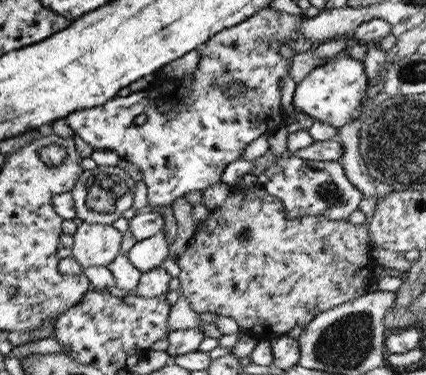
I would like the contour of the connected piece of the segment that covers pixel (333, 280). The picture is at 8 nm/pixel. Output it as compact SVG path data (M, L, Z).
M237 182L234 186L232 186L231 193L227 196L227 199L219 205L219 207L214 208L213 210L210 210L209 214L207 215L206 219L199 221L198 228L196 231L194 231L194 234L191 238L190 243L186 247L185 252L180 255L177 259L179 269L181 269L181 272L179 274L179 281L181 282L181 289L183 295L189 300L189 303L191 304L191 309L193 311L196 311L199 313L217 313L219 315L225 315L225 317L233 317L235 321L237 322L237 325L240 327L241 330L246 331L253 336L257 337L271 337L274 336L276 333L280 335L285 335L290 329L295 329L295 327L305 327L319 312L333 309L335 306L341 305L342 303L345 303L349 300L354 300L356 297L359 297L360 295L363 295L365 293L369 293L372 290L368 290L368 286L373 286L374 279L376 277L375 271L377 271L379 264L375 260L373 260L373 257L371 256L371 249L369 247L369 244L367 244L368 240L368 226L365 226L365 224L351 224L347 219L343 220L335 220L335 219L327 219L323 215L304 215L303 217L293 217L289 218L286 216L285 208L286 206L283 205L283 202L280 199L277 199L276 197L273 197L270 193L267 193L263 189L263 187L259 186L257 189L249 189L248 191L245 191L245 189L239 188L240 182Z

